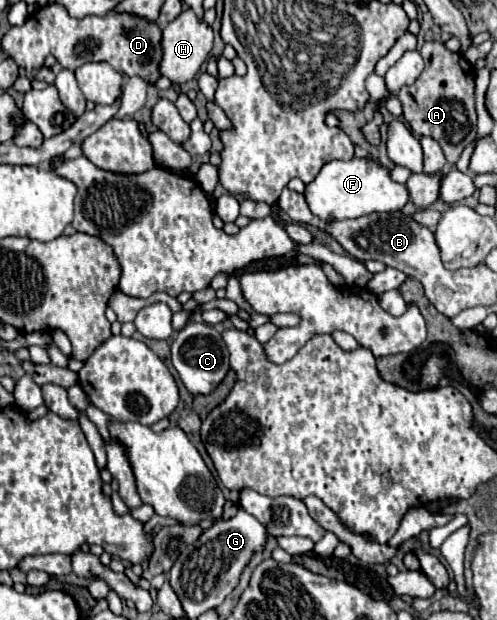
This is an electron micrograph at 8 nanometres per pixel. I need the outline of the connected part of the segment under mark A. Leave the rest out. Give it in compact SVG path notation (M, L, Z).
M426 42L420 48L426 62L420 78L412 86L400 88L396 94L402 102L404 120L416 136L434 138L448 164L456 164L462 150L476 138L476 110L474 110L474 68L468 60L444 48L440 42Z

